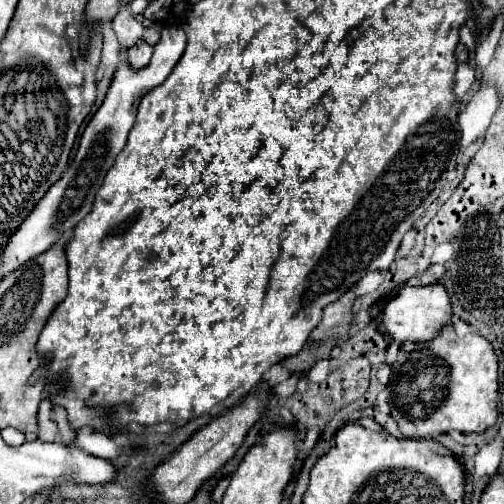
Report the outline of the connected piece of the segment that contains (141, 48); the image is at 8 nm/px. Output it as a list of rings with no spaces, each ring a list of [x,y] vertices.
[[[137,44],[135,48],[127,50],[127,62],[129,62],[131,68],[139,70],[139,68],[145,68],[149,64],[151,54],[153,54],[153,46],[149,46],[149,44]]]

